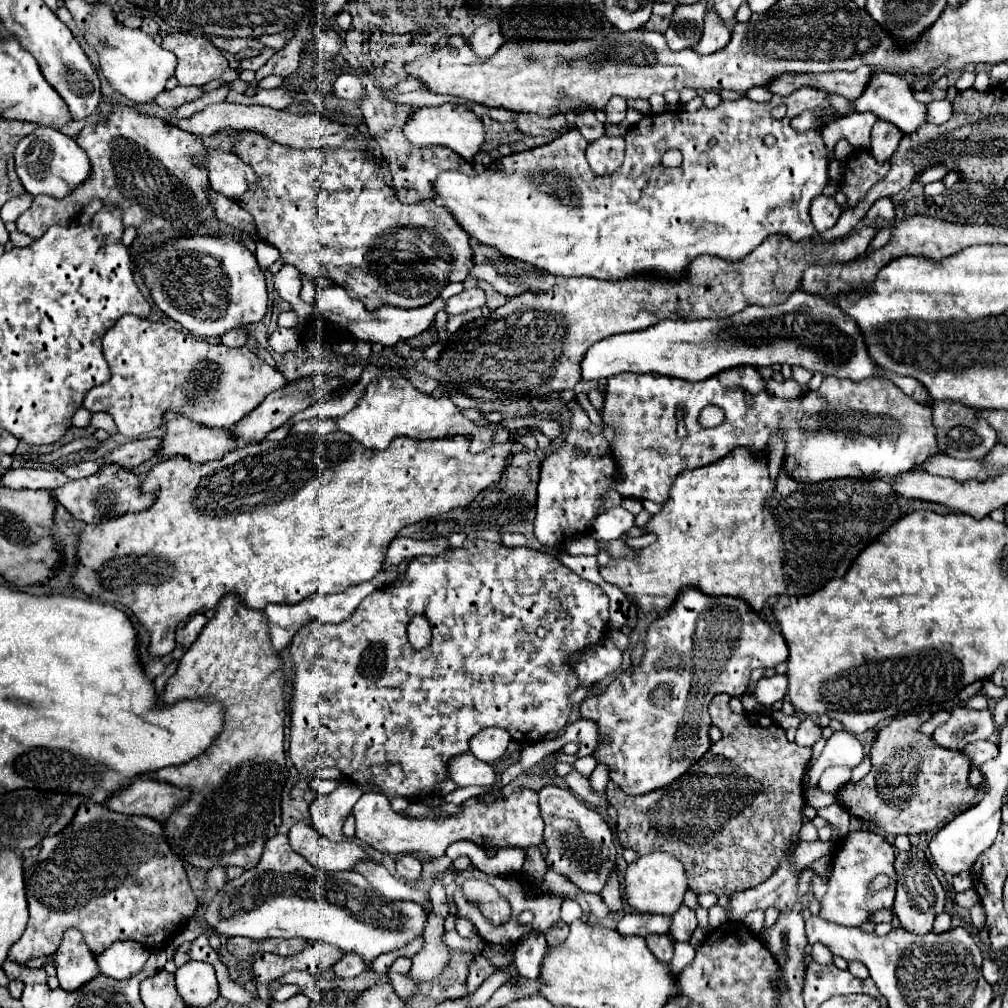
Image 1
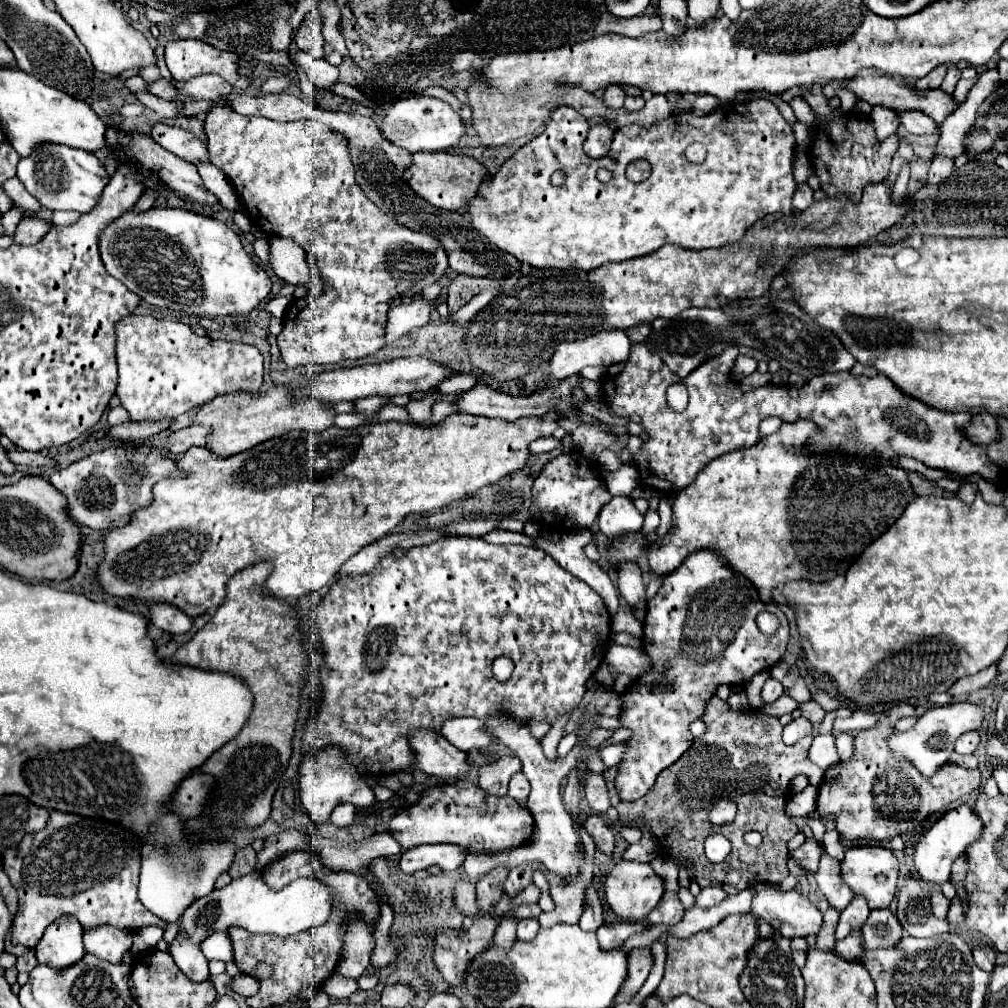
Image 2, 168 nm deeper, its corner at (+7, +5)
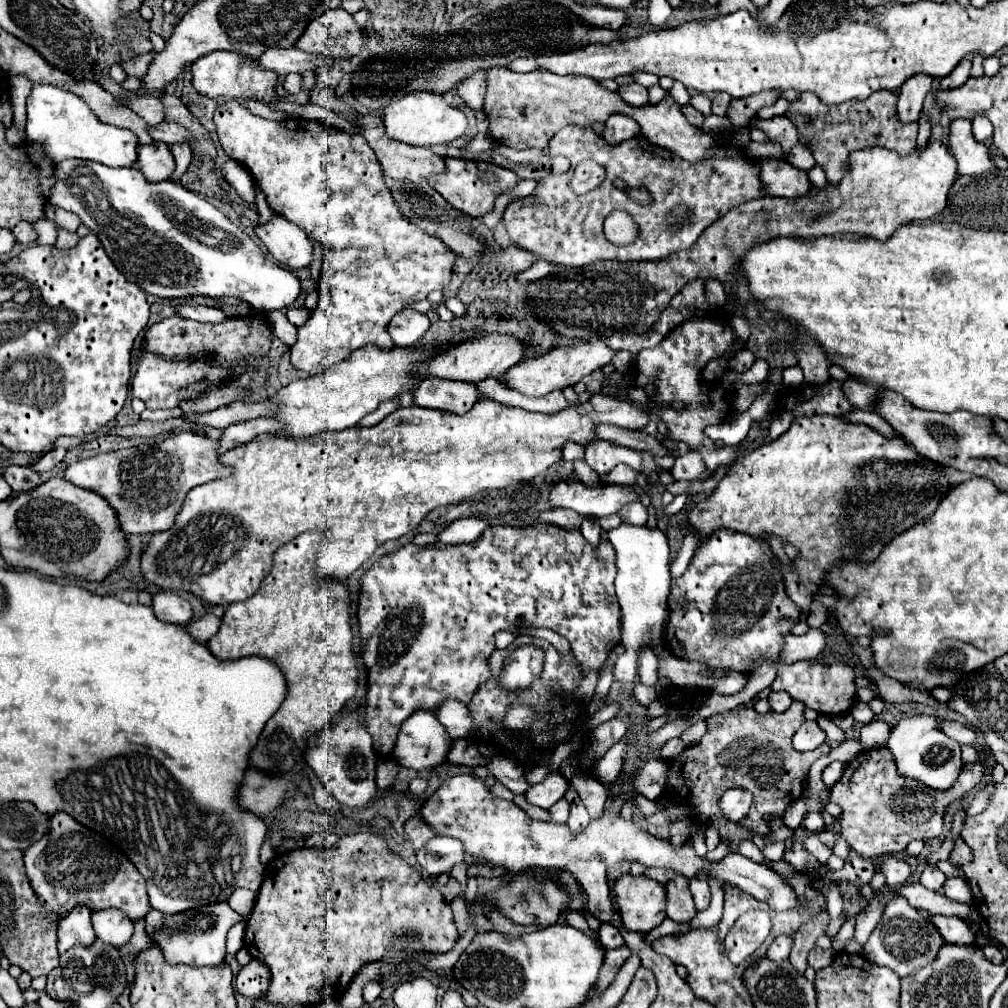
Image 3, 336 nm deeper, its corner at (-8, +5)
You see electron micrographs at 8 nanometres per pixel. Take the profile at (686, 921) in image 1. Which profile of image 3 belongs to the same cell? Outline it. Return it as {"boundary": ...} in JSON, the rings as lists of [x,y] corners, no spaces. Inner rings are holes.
{"boundary":[[[676,876],[666,882],[666,906],[668,918],[674,922],[690,922],[696,916],[692,894],[688,890],[688,880]]]}

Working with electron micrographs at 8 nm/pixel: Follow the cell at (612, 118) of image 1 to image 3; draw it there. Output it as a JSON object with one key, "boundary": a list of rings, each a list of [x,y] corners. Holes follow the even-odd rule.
{"boundary":[[[626,84],[626,86],[620,86],[618,88],[618,94],[622,96],[622,100],[630,106],[646,106],[648,104],[648,90],[640,84]]]}

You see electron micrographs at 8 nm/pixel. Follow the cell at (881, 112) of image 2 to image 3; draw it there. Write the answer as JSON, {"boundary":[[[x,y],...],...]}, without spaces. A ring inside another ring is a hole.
{"boundary":[[[912,76],[912,80],[904,82],[898,94],[898,118],[902,122],[918,120],[924,98],[932,90],[932,82],[932,76]]]}

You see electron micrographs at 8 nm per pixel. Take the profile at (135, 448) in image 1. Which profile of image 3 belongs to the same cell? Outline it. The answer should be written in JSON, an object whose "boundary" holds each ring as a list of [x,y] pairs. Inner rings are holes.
{"boundary":[[[256,418],[256,420],[242,422],[242,424],[232,424],[232,426],[224,428],[222,438],[220,438],[218,452],[224,454],[224,452],[228,452],[232,448],[238,448],[242,444],[248,444],[258,434],[272,432],[272,428],[276,428],[276,424],[272,424],[272,420],[268,420],[268,418]]]}

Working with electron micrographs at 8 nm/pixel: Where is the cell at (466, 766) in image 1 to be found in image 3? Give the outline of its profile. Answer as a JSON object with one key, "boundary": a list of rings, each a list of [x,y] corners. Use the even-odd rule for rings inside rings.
{"boundary":[[[414,712],[400,726],[392,756],[400,766],[422,772],[440,762],[446,762],[452,738],[432,712]]]}

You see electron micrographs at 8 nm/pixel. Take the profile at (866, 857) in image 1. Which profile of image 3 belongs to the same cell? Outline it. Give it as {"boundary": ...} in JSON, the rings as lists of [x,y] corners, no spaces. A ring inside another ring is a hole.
{"boundary":[[[886,856],[884,862],[882,862],[882,870],[884,870],[884,874],[886,874],[886,884],[888,884],[890,888],[902,886],[902,884],[908,880],[908,876],[912,874],[912,870],[910,870],[910,866],[906,864],[906,860],[896,858],[896,856]]]}

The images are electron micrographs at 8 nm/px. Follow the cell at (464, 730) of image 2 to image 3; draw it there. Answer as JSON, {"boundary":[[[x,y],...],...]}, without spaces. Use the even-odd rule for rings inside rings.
{"boundary":[[[446,700],[436,708],[436,718],[446,728],[446,732],[452,738],[468,738],[472,732],[472,718],[466,708],[466,704],[460,704],[458,700]]]}

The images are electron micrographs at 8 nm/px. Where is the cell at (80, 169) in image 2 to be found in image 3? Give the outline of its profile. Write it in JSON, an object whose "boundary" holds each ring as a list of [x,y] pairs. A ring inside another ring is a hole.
{"boundary":[[[74,158],[56,164],[56,184],[52,188],[50,204],[78,214],[82,224],[100,238],[100,244],[104,246],[114,266],[124,276],[132,278],[148,294],[160,298],[234,296],[258,310],[280,310],[290,306],[300,296],[302,286],[294,272],[280,268],[278,264],[268,260],[262,254],[262,250],[254,244],[254,240],[246,236],[238,226],[234,226],[218,208],[214,208],[210,202],[172,180],[152,184],[150,180],[144,180],[144,174],[136,168],[108,168],[98,162]],[[172,212],[176,212],[174,216],[184,212],[186,218],[190,218],[190,224],[174,224],[174,218],[170,218]]]}

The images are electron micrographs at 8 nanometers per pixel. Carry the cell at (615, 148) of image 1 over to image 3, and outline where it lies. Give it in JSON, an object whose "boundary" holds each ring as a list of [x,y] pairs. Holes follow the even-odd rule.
{"boundary":[[[612,114],[606,124],[604,124],[604,138],[608,144],[616,146],[622,140],[630,140],[634,136],[640,134],[640,126],[636,124],[636,120],[632,120],[630,116],[624,114]]]}

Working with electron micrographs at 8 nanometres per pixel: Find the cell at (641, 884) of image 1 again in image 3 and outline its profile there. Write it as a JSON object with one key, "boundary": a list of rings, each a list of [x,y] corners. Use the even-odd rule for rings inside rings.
{"boundary":[[[624,874],[614,884],[614,910],[630,932],[650,932],[666,918],[664,886],[646,876]]]}

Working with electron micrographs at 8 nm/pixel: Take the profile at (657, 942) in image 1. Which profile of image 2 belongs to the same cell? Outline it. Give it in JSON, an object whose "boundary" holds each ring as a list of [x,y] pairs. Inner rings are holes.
{"boundary":[[[633,948],[633,952],[629,954],[629,976],[617,996],[617,1004],[629,1002],[637,994],[637,990],[647,980],[651,966],[653,966],[651,948]]]}

